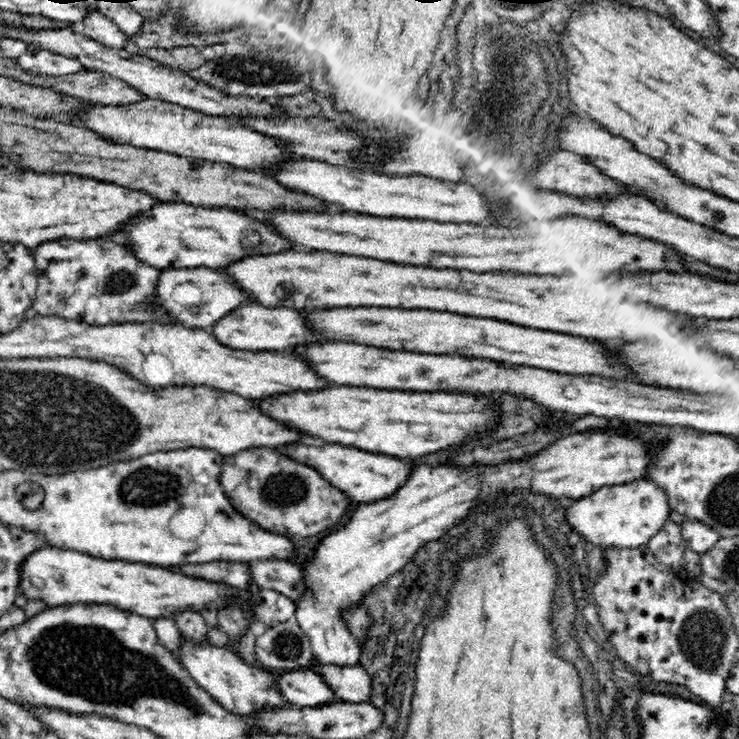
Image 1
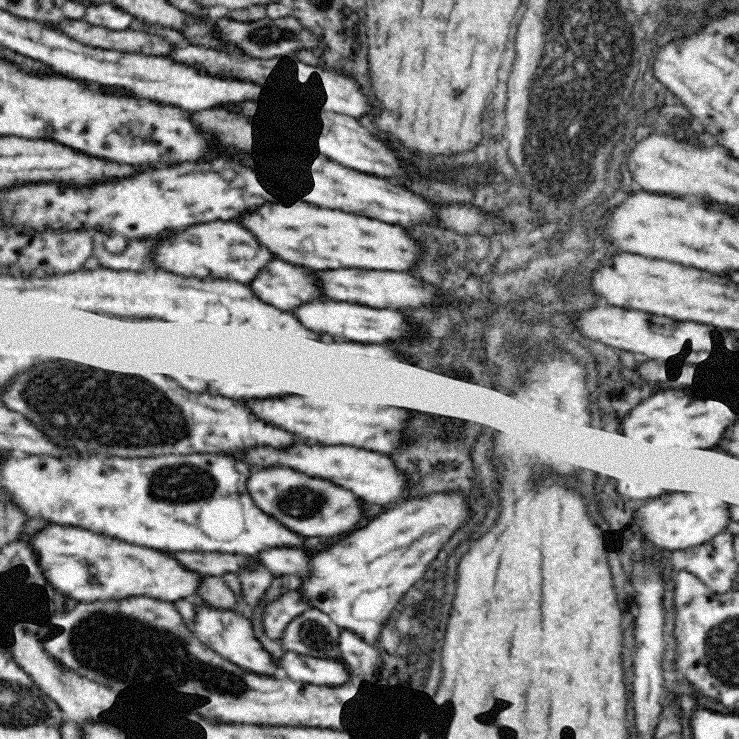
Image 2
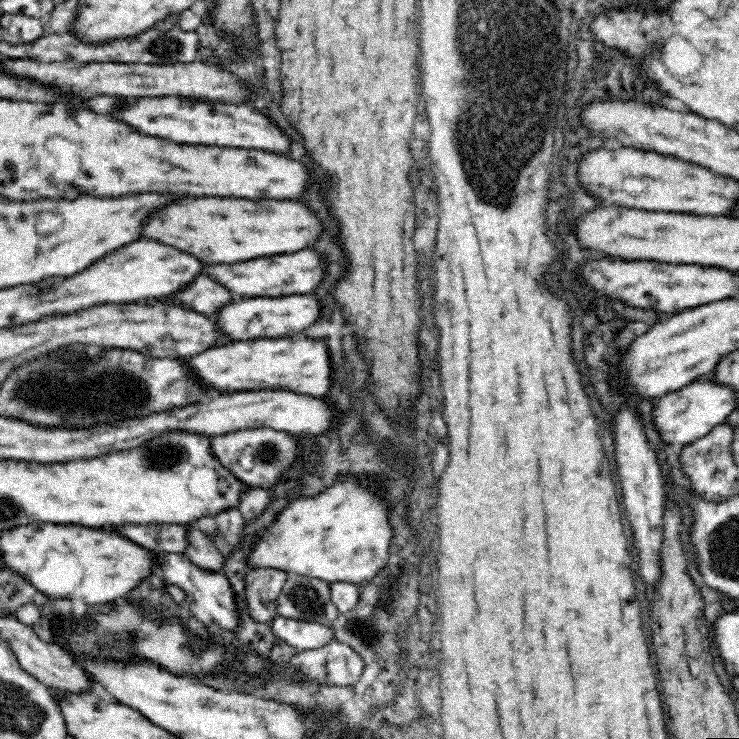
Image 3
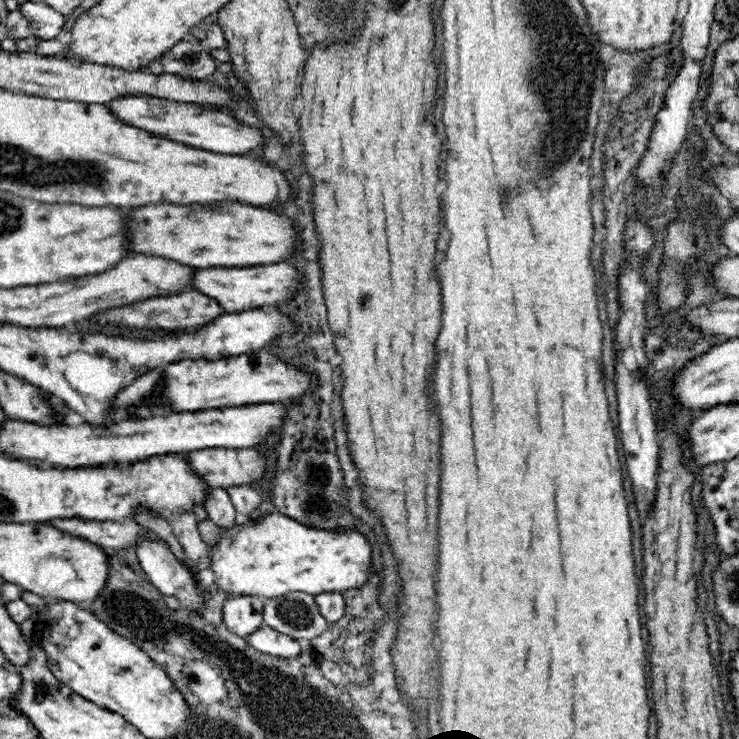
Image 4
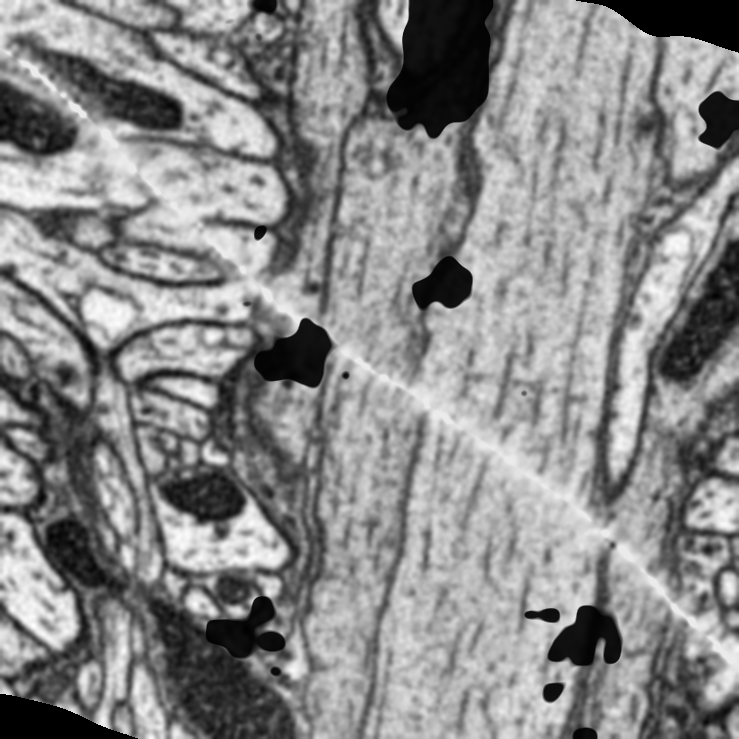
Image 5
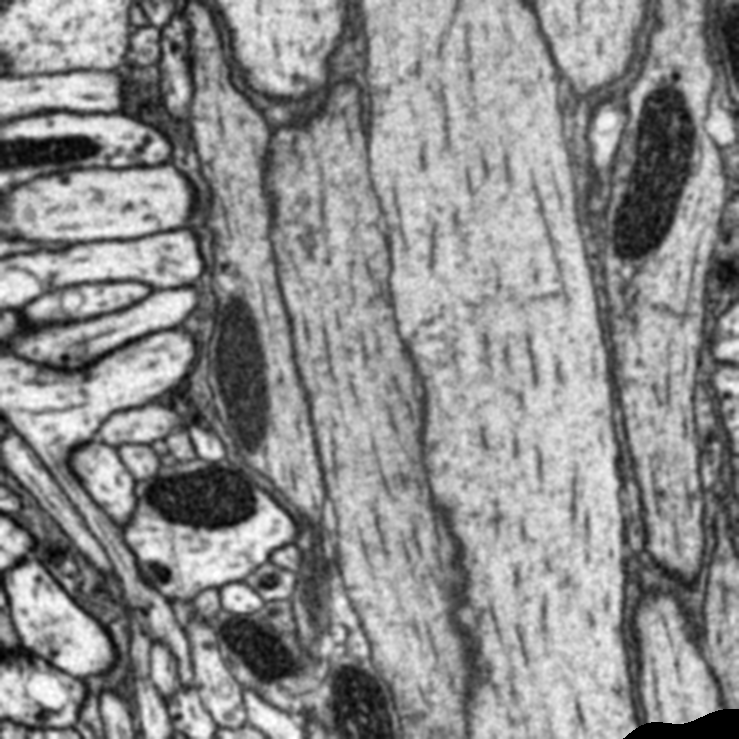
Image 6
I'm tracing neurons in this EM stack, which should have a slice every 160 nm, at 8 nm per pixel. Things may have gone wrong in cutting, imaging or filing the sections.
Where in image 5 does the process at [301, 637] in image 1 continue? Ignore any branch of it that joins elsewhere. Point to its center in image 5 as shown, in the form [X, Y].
[236, 593]

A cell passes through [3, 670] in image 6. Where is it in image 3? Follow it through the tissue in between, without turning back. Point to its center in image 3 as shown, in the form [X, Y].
[115, 729]

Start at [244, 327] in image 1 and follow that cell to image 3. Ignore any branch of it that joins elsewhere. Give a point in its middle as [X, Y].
[206, 296]

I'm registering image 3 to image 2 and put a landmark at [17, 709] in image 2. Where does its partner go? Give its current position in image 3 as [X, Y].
[28, 712]

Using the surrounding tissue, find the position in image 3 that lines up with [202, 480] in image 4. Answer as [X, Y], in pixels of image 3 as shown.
[198, 471]

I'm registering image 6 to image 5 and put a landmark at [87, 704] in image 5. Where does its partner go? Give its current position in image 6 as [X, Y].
[174, 732]

